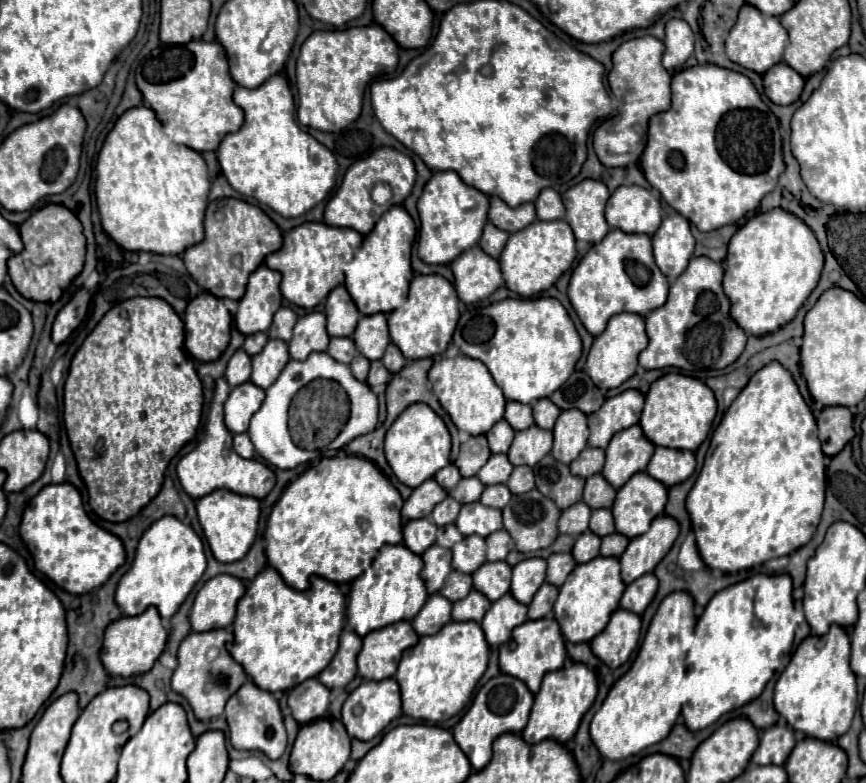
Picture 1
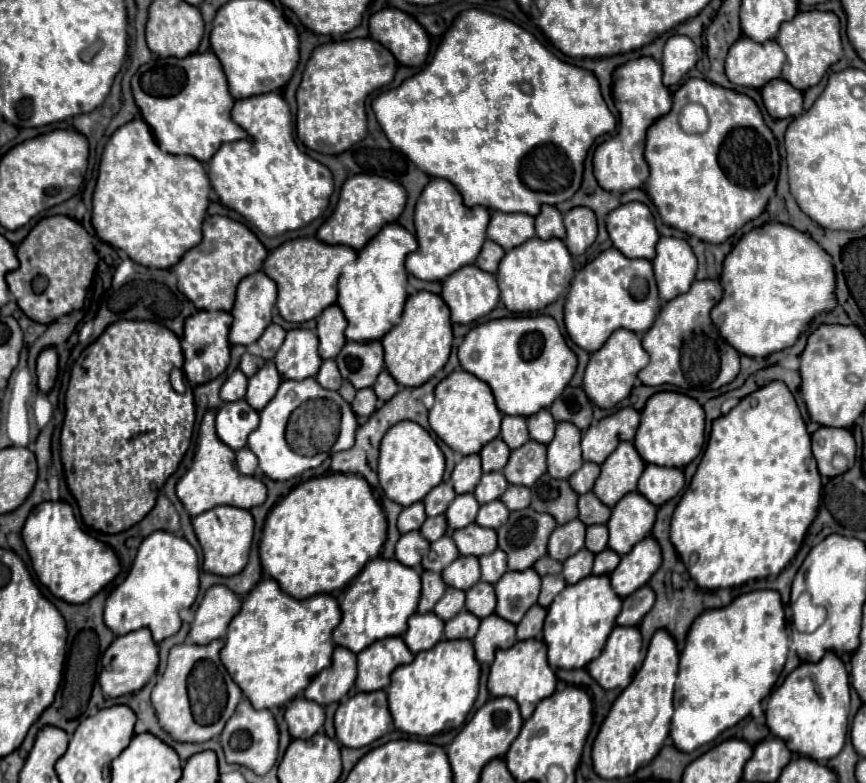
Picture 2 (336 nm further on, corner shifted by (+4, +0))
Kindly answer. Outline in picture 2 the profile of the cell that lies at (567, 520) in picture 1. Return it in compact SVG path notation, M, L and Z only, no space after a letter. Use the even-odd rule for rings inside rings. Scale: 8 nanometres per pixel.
M573 519L565 525L559 525L549 537L549 555L557 561L565 561L575 555L575 551L583 549L585 543L585 523Z

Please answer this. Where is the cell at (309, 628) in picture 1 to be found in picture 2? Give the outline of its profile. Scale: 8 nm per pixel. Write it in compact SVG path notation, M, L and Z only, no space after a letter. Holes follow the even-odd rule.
M263 579L243 599L241 611L229 623L221 651L223 665L255 709L281 707L303 693L311 679L331 665L335 649L331 633L339 619L341 609L335 597L321 593L299 601L283 593L275 579Z

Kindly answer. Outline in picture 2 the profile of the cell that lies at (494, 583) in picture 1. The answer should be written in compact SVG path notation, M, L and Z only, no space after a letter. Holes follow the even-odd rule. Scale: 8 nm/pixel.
M479 581L467 591L465 609L471 611L473 615L477 615L479 619L483 619L495 611L495 603L497 603L497 597L495 597L493 585Z

